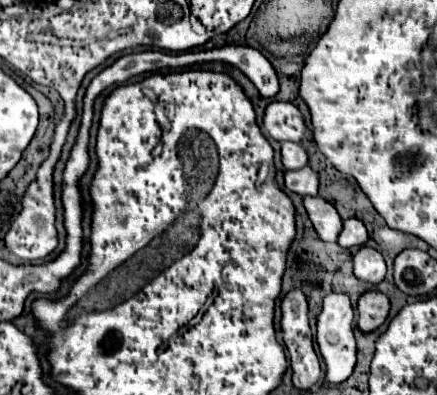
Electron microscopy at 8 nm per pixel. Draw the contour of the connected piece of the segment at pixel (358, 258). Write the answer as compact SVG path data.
M362 247L354 255L354 275L356 275L356 279L360 279L364 283L378 285L386 275L384 257L372 247Z

